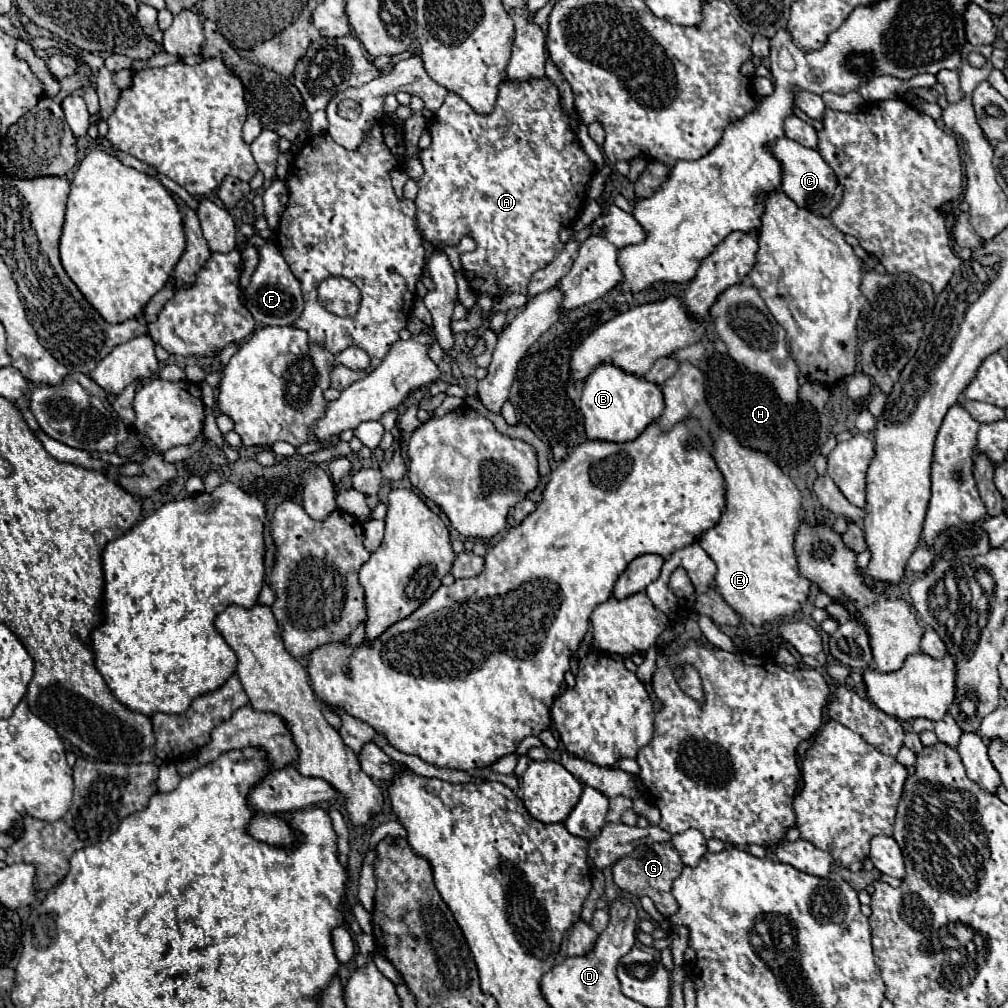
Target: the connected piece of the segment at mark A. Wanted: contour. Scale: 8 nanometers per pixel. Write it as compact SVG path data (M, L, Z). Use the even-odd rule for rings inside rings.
M547 77L527 83L503 81L491 115L477 115L459 95L449 93L431 121L431 137L431 145L421 153L425 175L417 181L419 233L435 247L439 241L459 245L465 235L475 239L477 249L461 253L463 273L475 293L489 293L491 297L525 293L531 275L563 251L565 245L559 241L561 221L569 217L571 223L579 215L585 205L585 187L595 175L595 165L583 153L569 127L569 117L561 111L555 85Z

